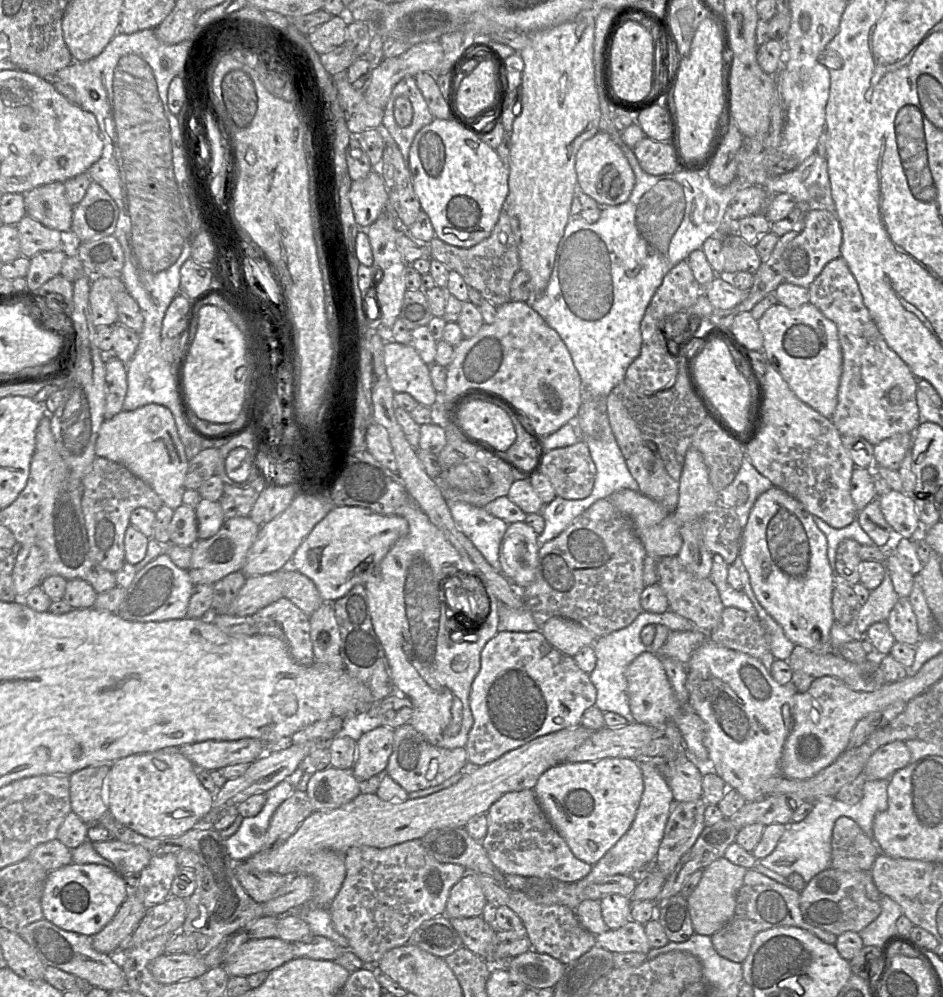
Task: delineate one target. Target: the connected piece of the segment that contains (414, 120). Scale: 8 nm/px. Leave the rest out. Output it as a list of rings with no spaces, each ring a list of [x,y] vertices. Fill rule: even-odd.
[[[405,77],[393,88],[384,108],[382,131],[398,145],[408,166],[415,135],[434,120],[415,77]]]

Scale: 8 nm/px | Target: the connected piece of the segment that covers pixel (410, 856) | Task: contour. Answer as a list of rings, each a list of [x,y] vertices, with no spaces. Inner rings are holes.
[[[420,839],[406,841],[388,848],[355,846],[345,854],[346,877],[340,891],[329,905],[335,930],[349,942],[349,948],[366,967],[375,967],[388,950],[403,946],[412,933],[425,921],[444,915],[453,886],[468,872],[455,863],[437,861]]]

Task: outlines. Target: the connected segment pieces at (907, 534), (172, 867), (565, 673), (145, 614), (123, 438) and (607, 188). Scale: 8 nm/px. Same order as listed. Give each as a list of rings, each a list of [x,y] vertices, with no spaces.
[[[891,489],[877,498],[885,520],[896,533],[907,539],[923,533],[913,495]]]
[[[176,854],[153,855],[149,865],[140,872],[140,882],[137,888],[132,891],[147,909],[160,904],[170,897],[172,882],[179,869]]]
[[[498,631],[484,646],[480,653],[480,670],[472,682],[469,694],[469,705],[473,715],[473,726],[468,734],[466,750],[468,754],[468,764],[486,765],[505,753],[521,747],[522,745],[546,734],[559,731],[564,728],[571,728],[581,724],[583,713],[595,705],[597,690],[590,680],[589,674],[581,670],[571,656],[567,656],[551,646],[540,631],[531,632],[511,632]]]
[[[163,552],[137,571],[115,613],[125,620],[137,622],[185,618],[193,587],[187,569],[176,566],[168,554]]]
[[[151,403],[133,411],[121,411],[113,418],[104,420],[98,432],[95,454],[96,457],[106,458],[126,467],[172,510],[182,505],[188,459],[168,408]]]
[[[599,131],[581,145],[576,155],[575,169],[578,186],[600,206],[615,206],[626,202],[635,186],[635,174],[627,158],[604,131]]]

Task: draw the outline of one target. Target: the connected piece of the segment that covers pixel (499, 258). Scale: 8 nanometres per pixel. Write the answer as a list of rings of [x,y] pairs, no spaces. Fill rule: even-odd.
[[[504,207],[490,236],[480,243],[470,248],[461,248],[434,237],[429,242],[429,254],[431,260],[437,260],[449,270],[459,273],[468,286],[478,290],[483,299],[487,299],[495,306],[511,301],[510,284],[515,273],[520,269],[520,257],[510,218]]]

